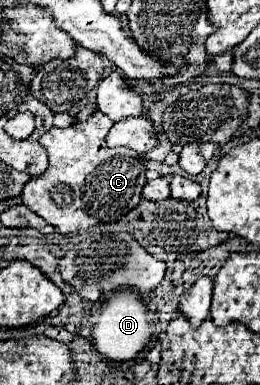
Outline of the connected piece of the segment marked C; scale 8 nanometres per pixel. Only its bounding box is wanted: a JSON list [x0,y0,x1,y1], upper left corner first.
[23,111,145,233]

